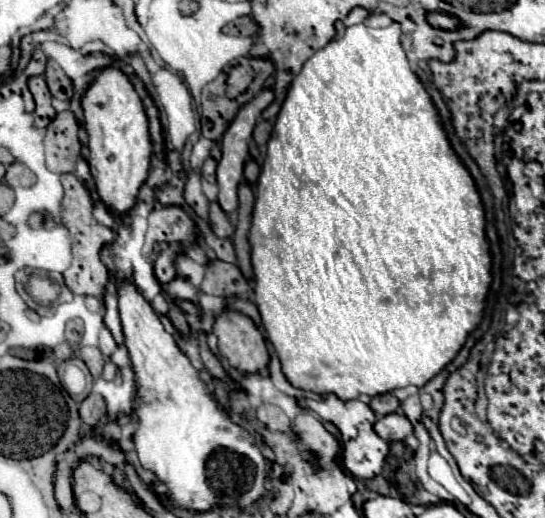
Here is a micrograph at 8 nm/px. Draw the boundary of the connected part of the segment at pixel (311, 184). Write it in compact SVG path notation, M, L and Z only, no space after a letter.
M354 24L346 28L342 38L330 40L316 50L304 64L300 74L292 80L286 100L268 140L268 158L262 166L256 184L256 202L252 212L250 246L254 268L256 306L260 310L266 338L274 344L282 362L282 372L300 390L316 394L336 394L340 400L354 400L362 394L378 396L406 386L424 386L434 378L462 348L466 336L478 326L492 282L490 276L490 248L484 236L484 208L470 172L460 164L450 148L444 130L438 124L438 112L412 74L406 54L400 46L400 26L370 28Z

